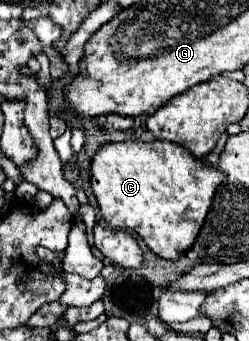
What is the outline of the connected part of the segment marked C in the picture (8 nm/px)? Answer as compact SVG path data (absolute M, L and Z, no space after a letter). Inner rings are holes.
M170 141L108 143L98 149L90 163L90 187L108 225L116 229L132 229L156 255L164 259L178 259L192 247L200 225L204 223L204 217L212 205L214 191L224 181L224 177L226 175L222 171L208 167L202 159L192 157L188 149Z

